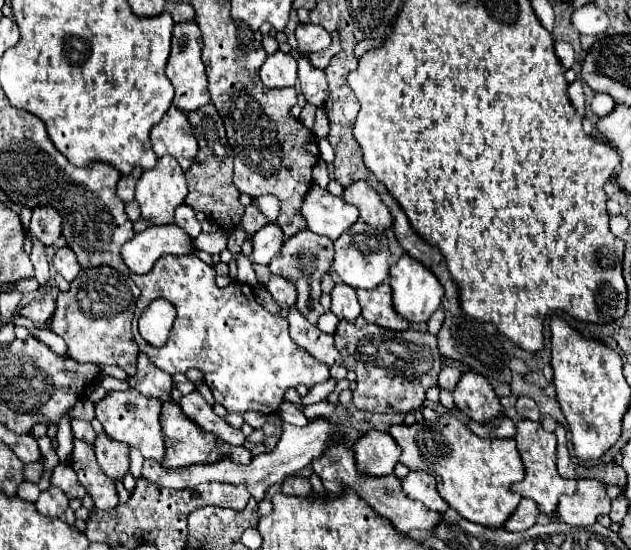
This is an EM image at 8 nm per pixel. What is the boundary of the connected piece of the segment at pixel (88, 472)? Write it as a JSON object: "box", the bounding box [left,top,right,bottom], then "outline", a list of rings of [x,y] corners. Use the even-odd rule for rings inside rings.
{"box":[70,437,118,509],"outline":[[[74,437],[70,465],[76,471],[78,481],[82,481],[86,491],[92,495],[94,505],[98,509],[114,509],[114,505],[118,505],[118,493],[114,489],[114,481],[98,465],[94,445],[86,441],[78,441]]]}

